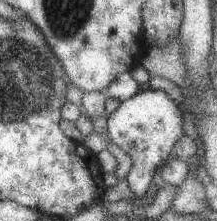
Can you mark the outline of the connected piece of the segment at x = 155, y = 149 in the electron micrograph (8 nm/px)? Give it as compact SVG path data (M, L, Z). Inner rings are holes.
M150 87L124 99L119 107L108 115L107 121L108 137L132 159L132 167L126 179L131 191L136 195L136 203L140 203L141 197L147 195L157 167L173 156L177 140L185 135L183 110L167 93Z

